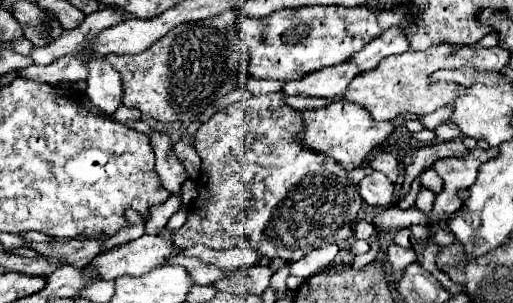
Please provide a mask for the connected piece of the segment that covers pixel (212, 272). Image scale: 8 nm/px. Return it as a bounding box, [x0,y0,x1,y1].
[168,254,224,286]

